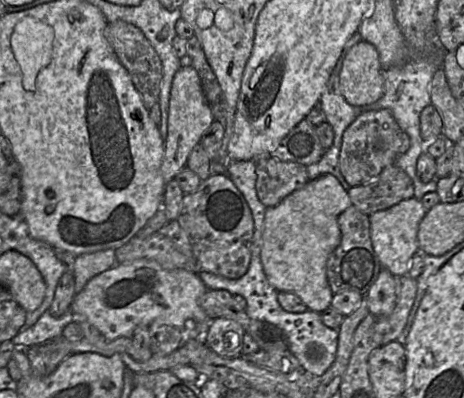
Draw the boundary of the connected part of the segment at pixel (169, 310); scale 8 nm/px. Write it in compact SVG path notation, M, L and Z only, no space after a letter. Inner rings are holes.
M145 258L137 259L134 261L131 261L129 263L121 263L116 264L112 268L96 275L95 277L91 278L84 288L75 294L72 304L70 306L70 311L72 311L73 315L83 315L88 322L90 322L93 326L95 326L99 332L107 339L107 340L115 340L118 337L130 337L132 338L134 330L139 326L149 326L151 323L164 323L172 325L176 328L178 328L183 333L183 344L188 339L193 339L198 334L204 334L204 340L205 340L205 334L207 333L210 323L212 319L210 319L205 311L202 309L202 307L199 304L199 299L201 296L208 290L203 281L200 279L199 274L193 273L184 269L174 269L174 270L167 270L164 269L159 263L157 263L154 260L149 260ZM187 319L192 319L196 322L196 325L194 329L188 329L185 326L185 322Z

